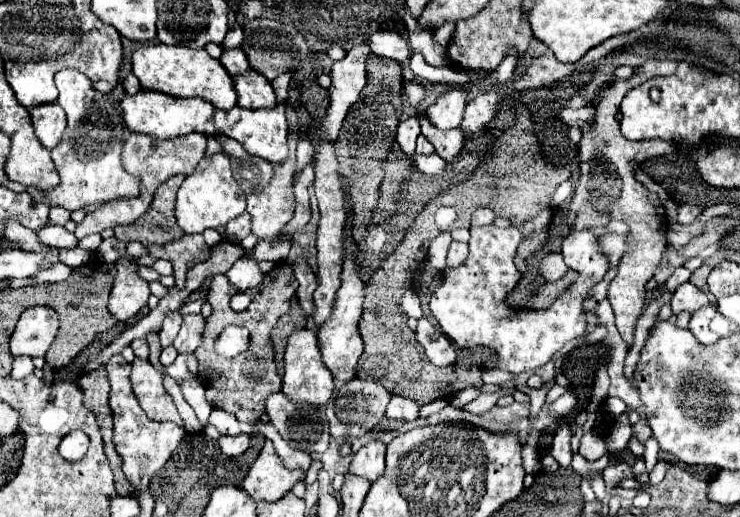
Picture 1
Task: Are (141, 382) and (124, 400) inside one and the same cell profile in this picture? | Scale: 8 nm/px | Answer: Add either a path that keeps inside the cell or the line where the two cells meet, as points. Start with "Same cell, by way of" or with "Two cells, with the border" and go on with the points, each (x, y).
Two cells, with the border (131, 365), (130, 380), (132, 389), (147, 417), (153, 421), (170, 421), (183, 426)

